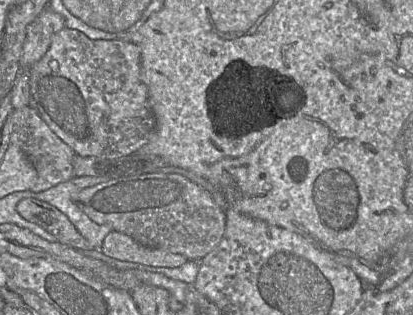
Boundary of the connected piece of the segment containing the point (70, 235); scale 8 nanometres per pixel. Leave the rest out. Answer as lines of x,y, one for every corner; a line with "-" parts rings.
25,198
18,202
17,211
25,220
41,226
55,236
58,242
77,250
93,249
68,217
49,203

